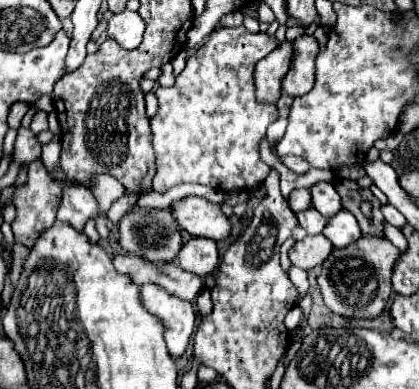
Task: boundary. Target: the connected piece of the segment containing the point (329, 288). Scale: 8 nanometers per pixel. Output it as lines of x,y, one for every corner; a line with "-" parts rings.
360,238
346,248
334,248
330,256
324,260
322,272
318,276
318,286
324,304
330,308
330,312
356,320
378,318
392,296
390,278
398,254
400,250
386,238

